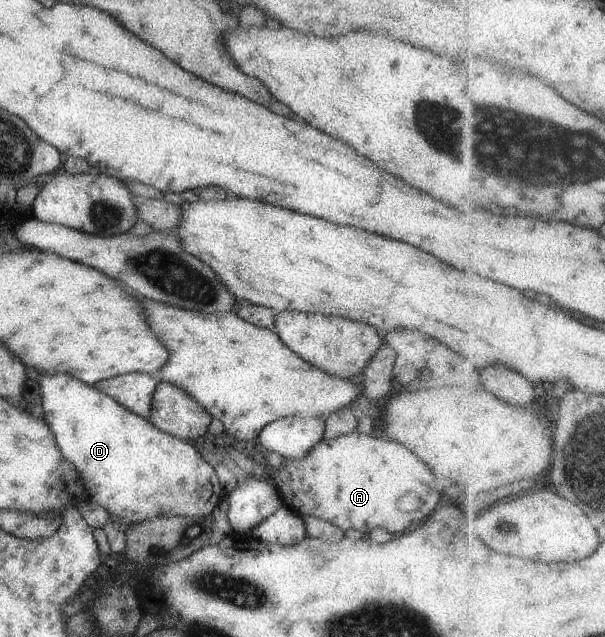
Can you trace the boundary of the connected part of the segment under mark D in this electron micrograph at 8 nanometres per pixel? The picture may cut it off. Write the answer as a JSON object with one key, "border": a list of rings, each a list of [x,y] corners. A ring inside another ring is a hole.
{"border":[[[39,374],[41,377],[37,383],[44,422],[47,422],[59,452],[73,464],[82,479],[87,494],[85,498],[99,504],[123,526],[169,515],[209,515],[212,508],[227,496],[227,492],[219,485],[213,467],[187,441],[161,432],[148,420],[131,413],[94,386],[83,384],[68,374]]]}

